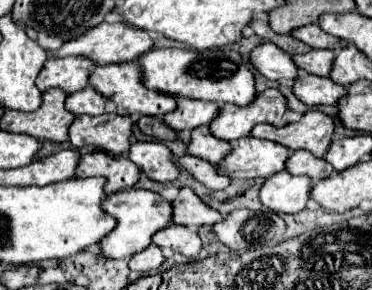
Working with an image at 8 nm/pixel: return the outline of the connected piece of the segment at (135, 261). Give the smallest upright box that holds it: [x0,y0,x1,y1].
[128,245,164,273]

